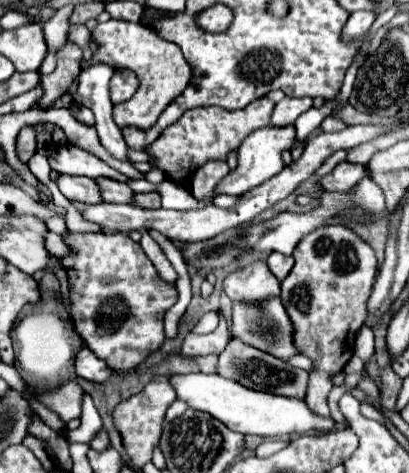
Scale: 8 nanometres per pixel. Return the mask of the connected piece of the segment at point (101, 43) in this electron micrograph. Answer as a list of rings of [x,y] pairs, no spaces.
[[[108,20],[104,24],[98,24],[96,30],[92,30],[92,36],[98,42],[98,52],[92,56],[90,62],[82,62],[82,68],[104,62],[112,68],[130,68],[140,78],[140,88],[136,90],[134,98],[114,106],[116,124],[150,128],[158,120],[160,112],[174,100],[174,96],[178,96],[186,88],[192,78],[192,70],[182,56],[182,50],[172,42],[164,42],[154,30],[140,22],[132,24],[124,20]]]

